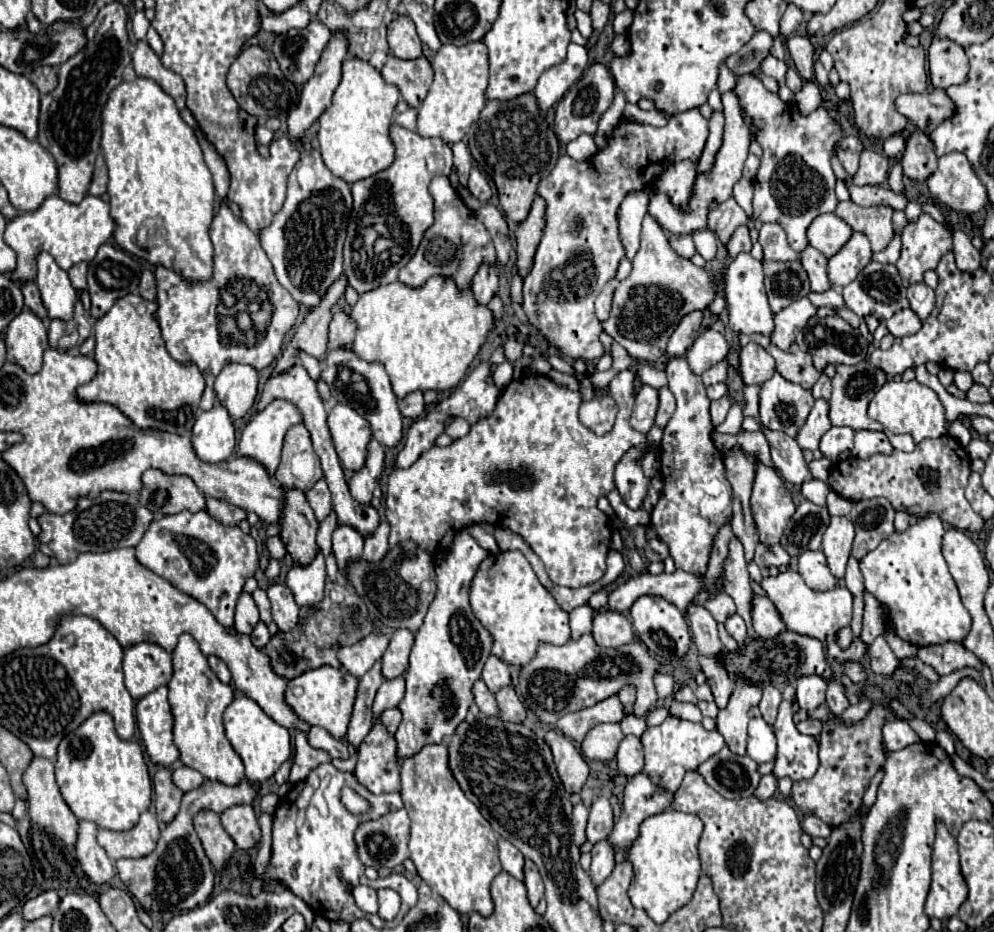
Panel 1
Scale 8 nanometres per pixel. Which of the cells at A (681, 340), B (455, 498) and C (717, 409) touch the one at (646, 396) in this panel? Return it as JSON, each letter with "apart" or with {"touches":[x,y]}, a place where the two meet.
{"A":"apart","B":{"touches":[631,415]},"C":"apart"}

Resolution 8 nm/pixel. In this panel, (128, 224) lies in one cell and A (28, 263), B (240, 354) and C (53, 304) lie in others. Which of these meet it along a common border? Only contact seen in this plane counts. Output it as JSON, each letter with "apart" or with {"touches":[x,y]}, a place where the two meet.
{"A":{"touches":[112,218]},"B":{"touches":[212,255]},"C":"apart"}

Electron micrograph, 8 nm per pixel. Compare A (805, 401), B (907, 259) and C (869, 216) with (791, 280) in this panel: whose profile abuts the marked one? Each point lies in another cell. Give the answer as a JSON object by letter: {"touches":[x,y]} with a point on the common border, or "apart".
{"A":"apart","B":"apart","C":"apart"}

